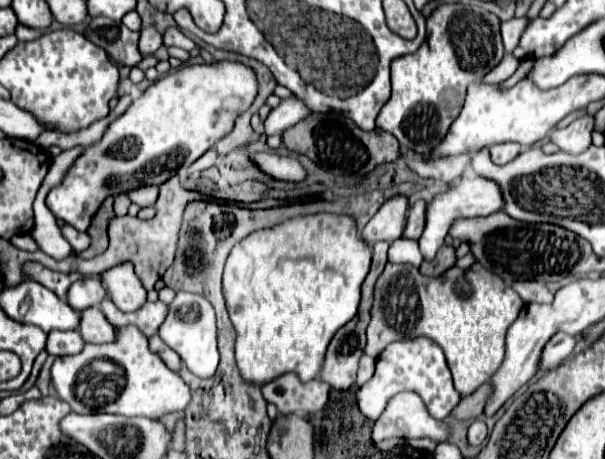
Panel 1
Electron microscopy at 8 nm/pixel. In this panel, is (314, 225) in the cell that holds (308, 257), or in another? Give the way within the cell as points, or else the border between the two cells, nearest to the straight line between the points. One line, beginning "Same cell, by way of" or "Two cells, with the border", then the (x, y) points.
Same cell, by way of (306, 242)

